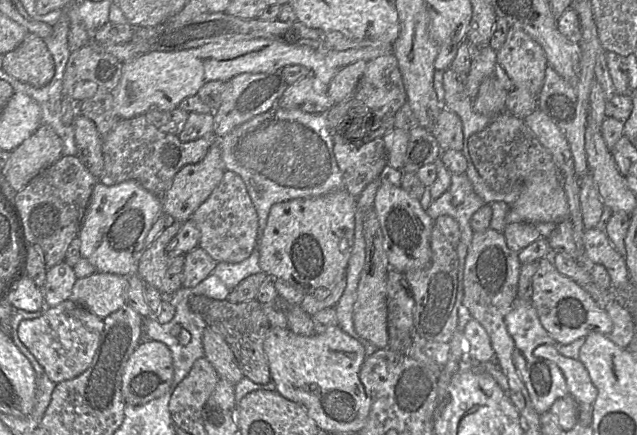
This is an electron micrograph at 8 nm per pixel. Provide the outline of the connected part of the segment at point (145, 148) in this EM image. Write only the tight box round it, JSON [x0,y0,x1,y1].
[98,115,217,199]

